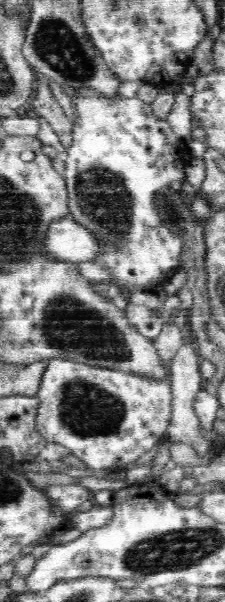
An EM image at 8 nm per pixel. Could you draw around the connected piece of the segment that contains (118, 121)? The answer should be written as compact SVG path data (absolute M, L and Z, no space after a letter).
M78 88L76 89L75 96L71 97L72 104L74 104L74 112L76 112L76 121L73 121L74 127L72 129L73 141L66 152L66 158L64 162L64 173L61 177L65 180L65 185L68 190L68 215L72 216L72 219L76 220L76 223L80 224L80 227L84 227L85 231L88 231L89 235L92 235L94 240L98 242L98 255L94 257L94 261L106 265L112 273L116 273L118 277L118 285L122 287L156 287L160 283L164 283L170 275L174 275L174 269L179 268L180 253L182 253L182 235L179 231L173 229L166 229L158 217L158 211L154 209L152 201L154 201L154 193L164 189L166 185L174 183L174 189L178 191L182 187L182 183L186 181L186 165L190 161L190 155L186 153L184 149L184 157L182 157L182 140L178 138L171 129L171 126L166 120L159 119L154 115L151 105L140 101L140 99L134 98L119 98L119 97L106 97L102 94L92 90L92 88Z

